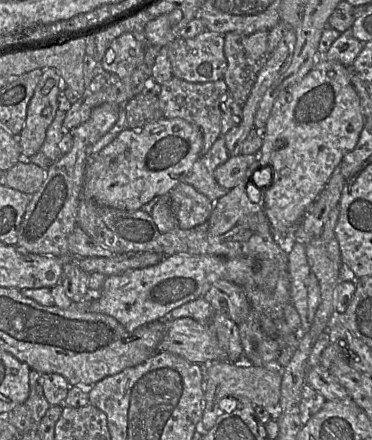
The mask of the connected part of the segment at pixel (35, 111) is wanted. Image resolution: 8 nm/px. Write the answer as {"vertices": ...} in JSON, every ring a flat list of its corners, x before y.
{"vertices":[[43,68,43,75,28,105,24,127,18,136,24,159,29,159,40,151,46,131,59,110,60,79,60,74,54,68]]}

